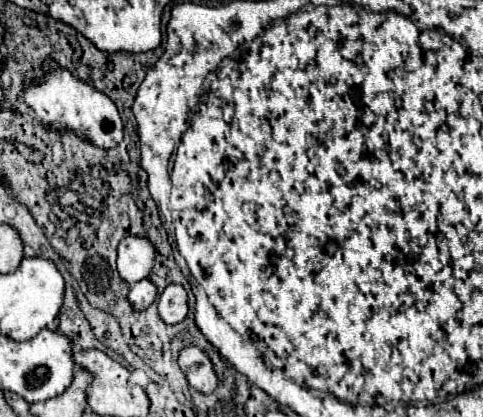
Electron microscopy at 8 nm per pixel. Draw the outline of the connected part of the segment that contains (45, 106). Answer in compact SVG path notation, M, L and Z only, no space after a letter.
M44 63L44 79L40 79L40 83L32 83L24 93L24 99L44 125L54 129L72 129L98 147L116 147L124 137L124 123L116 105L90 83L74 79L66 69L58 69L56 63Z

